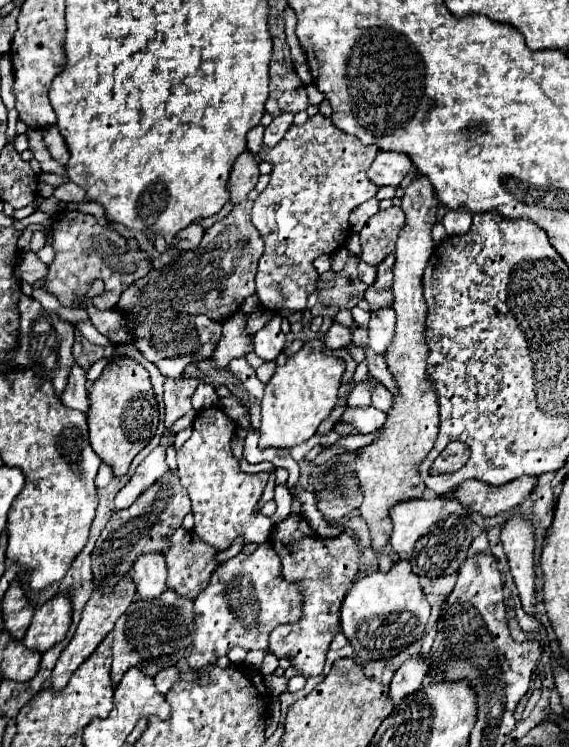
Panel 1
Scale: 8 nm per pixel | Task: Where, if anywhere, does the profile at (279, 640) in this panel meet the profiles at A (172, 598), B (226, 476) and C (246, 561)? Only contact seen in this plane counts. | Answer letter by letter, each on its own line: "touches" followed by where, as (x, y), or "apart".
A: apart
B: touches (270, 532)
C: touches (290, 581)

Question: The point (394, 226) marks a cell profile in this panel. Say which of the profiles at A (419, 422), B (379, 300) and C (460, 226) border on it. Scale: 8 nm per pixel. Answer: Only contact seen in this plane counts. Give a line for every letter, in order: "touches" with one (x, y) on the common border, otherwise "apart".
A: touches (401, 229)
B: touches (385, 258)
C: apart

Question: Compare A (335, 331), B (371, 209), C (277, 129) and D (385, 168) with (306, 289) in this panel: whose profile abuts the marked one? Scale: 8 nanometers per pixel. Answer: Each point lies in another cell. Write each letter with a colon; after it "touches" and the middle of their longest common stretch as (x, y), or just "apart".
A: apart
B: touches (353, 209)
C: touches (279, 141)
D: touches (368, 170)

